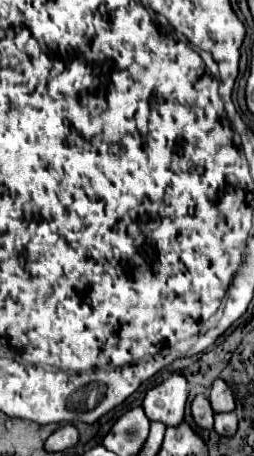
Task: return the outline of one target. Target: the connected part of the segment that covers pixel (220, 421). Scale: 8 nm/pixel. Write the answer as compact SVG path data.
M233 412L229 414L215 414L215 432L221 436L231 438L237 430L237 416Z

